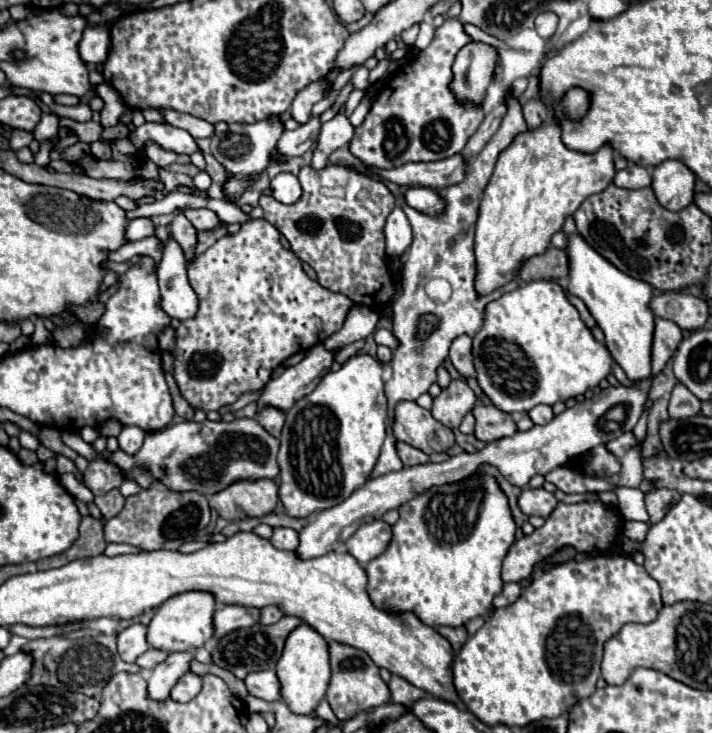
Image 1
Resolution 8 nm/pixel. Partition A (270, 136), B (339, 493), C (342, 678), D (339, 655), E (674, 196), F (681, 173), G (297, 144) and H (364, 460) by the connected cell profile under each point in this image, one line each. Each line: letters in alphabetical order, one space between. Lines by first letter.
A
B H
C D
E F
G

